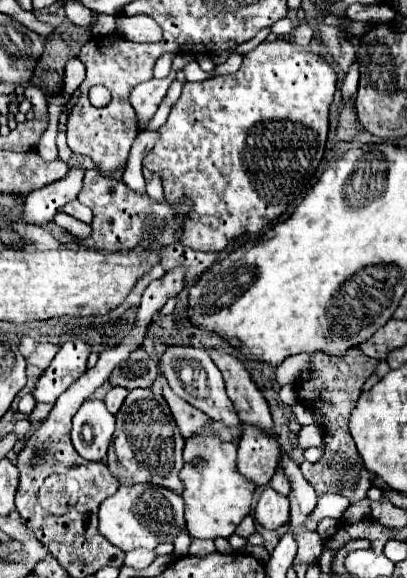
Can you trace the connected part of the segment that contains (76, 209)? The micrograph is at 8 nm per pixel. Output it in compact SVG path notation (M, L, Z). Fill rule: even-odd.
M78 200L70 202L66 208L62 208L62 212L68 214L68 216L72 216L72 218L76 218L76 220L80 220L80 222L86 222L86 224L92 222L92 210L86 208L84 204L80 204Z

